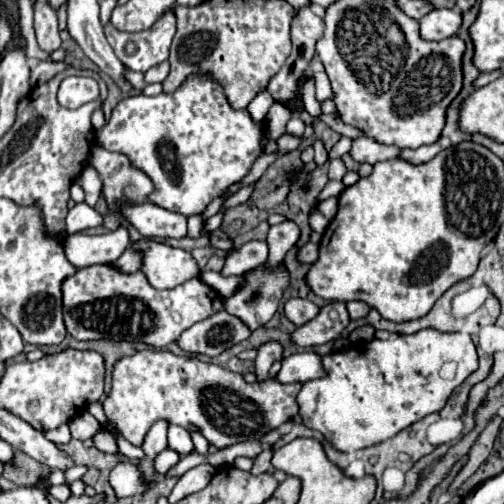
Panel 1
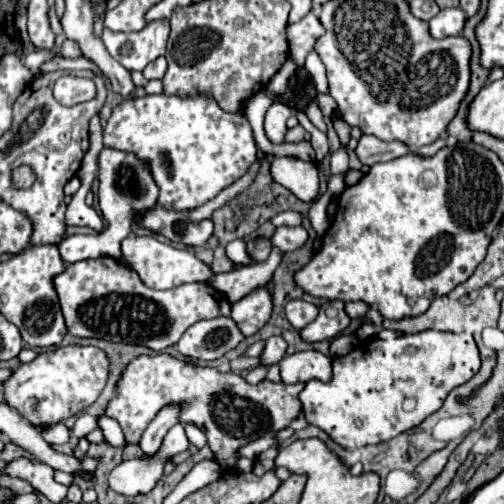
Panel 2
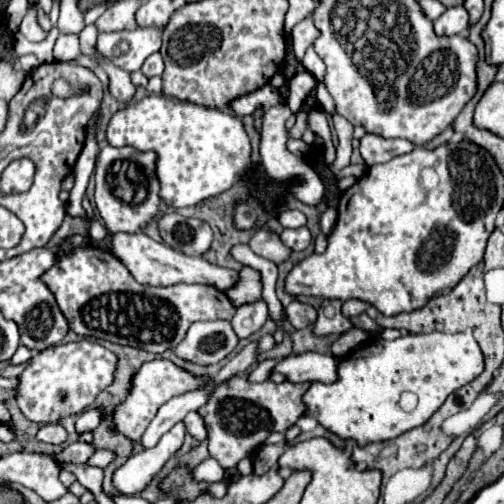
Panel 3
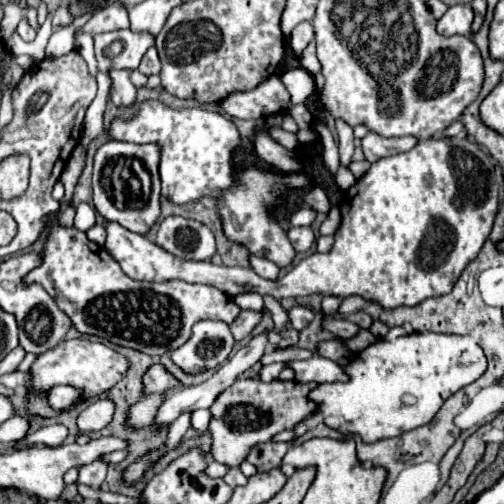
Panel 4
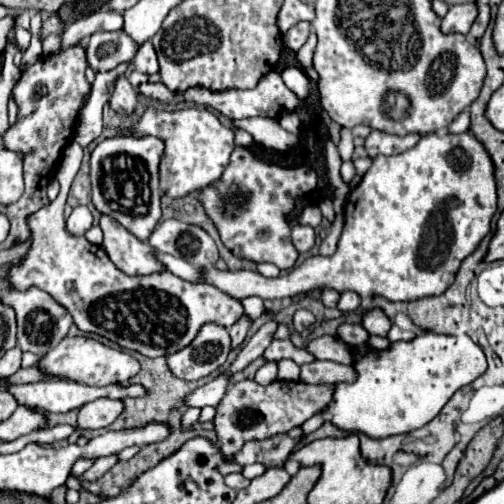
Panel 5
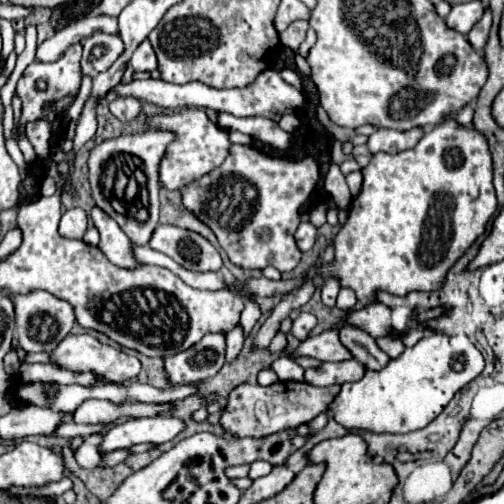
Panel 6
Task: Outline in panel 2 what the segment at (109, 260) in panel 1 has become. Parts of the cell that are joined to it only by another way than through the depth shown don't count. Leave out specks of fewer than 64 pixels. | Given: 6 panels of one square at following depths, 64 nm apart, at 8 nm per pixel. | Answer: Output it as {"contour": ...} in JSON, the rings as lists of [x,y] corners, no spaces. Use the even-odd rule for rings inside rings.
{"contour":[[[102,148],[102,152],[98,154],[98,182],[100,182],[98,186],[100,208],[104,218],[108,220],[108,228],[100,232],[100,235],[66,236],[58,244],[58,248],[60,248],[62,260],[68,264],[90,260],[90,258],[102,258],[102,256],[110,256],[118,260],[122,256],[120,244],[132,232],[136,214],[156,206],[156,196],[158,196],[156,182],[152,180],[152,174],[148,172],[148,168],[144,168],[144,164],[140,164],[140,160],[136,160],[136,156],[132,156],[130,152],[116,152],[110,148]]]}

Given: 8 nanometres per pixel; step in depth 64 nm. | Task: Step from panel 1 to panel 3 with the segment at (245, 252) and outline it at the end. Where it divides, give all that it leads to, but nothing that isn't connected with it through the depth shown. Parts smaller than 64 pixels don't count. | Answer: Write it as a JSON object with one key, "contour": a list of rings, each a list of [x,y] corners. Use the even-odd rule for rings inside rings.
{"contour":[[[256,228],[256,232],[250,238],[250,248],[254,254],[268,258],[276,264],[284,262],[290,256],[290,248],[284,248],[284,244],[280,244],[278,234],[268,232],[266,228]]]}

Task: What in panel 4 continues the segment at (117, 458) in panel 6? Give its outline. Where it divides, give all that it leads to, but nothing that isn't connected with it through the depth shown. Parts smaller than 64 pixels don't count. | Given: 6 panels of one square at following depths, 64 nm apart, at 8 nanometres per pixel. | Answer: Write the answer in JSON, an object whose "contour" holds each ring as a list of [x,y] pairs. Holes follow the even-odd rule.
{"contour":[[[94,460],[92,464],[80,466],[78,468],[78,482],[92,488],[92,490],[98,490],[106,478],[106,468],[108,468],[108,464],[100,462],[100,460]]]}

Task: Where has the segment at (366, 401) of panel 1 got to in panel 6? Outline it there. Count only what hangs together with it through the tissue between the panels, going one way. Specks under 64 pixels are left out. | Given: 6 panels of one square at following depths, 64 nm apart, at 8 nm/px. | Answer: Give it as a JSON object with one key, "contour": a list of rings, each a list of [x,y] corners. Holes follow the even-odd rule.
{"contour":[[[428,332],[418,344],[412,348],[404,348],[398,358],[392,358],[382,370],[366,370],[362,380],[352,384],[342,384],[338,396],[332,404],[334,420],[344,426],[346,430],[368,430],[374,434],[402,434],[414,432],[428,426],[452,400],[452,396],[480,376],[484,370],[484,356],[482,352],[468,340],[466,334],[448,336],[440,332]]]}

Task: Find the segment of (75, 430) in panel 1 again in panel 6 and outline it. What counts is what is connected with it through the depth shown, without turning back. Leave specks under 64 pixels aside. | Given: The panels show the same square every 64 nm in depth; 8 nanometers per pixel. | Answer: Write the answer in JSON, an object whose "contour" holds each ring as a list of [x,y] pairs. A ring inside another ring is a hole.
{"contour":[[[86,400],[76,412],[74,412],[74,422],[76,424],[112,424],[120,416],[154,416],[160,412],[166,412],[168,404],[128,404],[120,402],[114,404],[110,400]]]}

